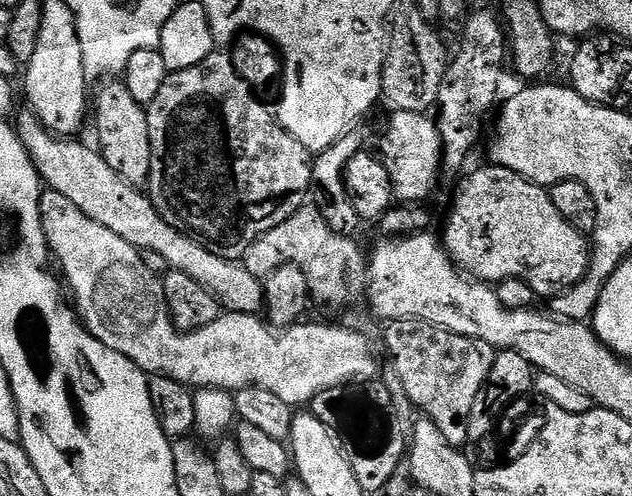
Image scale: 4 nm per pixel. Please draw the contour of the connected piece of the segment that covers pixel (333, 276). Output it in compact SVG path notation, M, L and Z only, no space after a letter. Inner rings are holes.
M307 203L289 215L285 223L258 237L241 263L249 275L260 279L265 279L282 265L299 265L301 271L305 271L311 300L316 306L355 305L364 300L369 284L369 261L355 240L354 236L333 231L333 227L325 221L325 215L321 215L314 204Z

